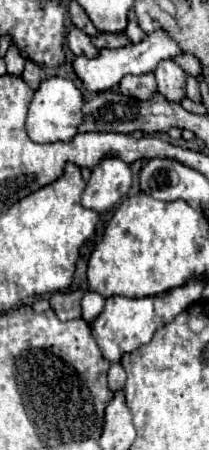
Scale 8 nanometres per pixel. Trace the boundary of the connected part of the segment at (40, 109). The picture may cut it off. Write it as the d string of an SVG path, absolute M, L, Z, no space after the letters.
M50 77L46 81L42 81L40 89L36 91L30 111L28 111L28 119L26 119L26 131L28 137L34 143L56 143L56 141L70 141L76 133L80 123L84 121L84 97L82 91L68 79L60 79L60 77Z

